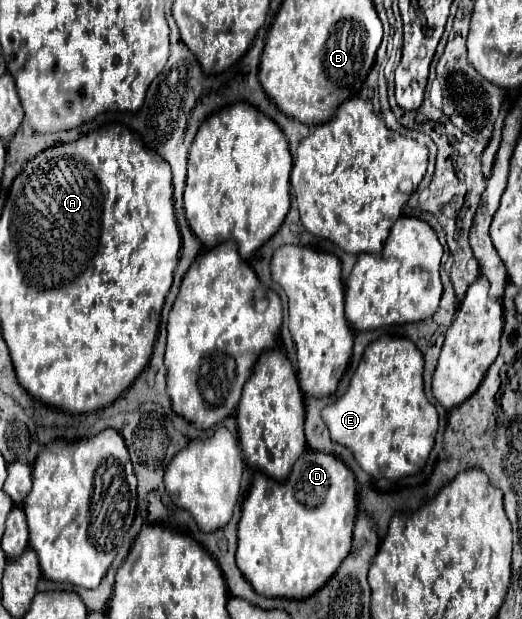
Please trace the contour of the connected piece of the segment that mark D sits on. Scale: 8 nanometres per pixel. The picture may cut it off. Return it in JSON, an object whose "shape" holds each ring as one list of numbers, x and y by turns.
{"shape":[[305,450,285,482,277,482,263,472,253,476,249,494,241,506,241,520,237,528,237,568,261,596,295,600,307,598,325,586,325,582,335,574,343,558,349,554,355,516,357,484,353,472,339,458,333,458,333,454]]}

